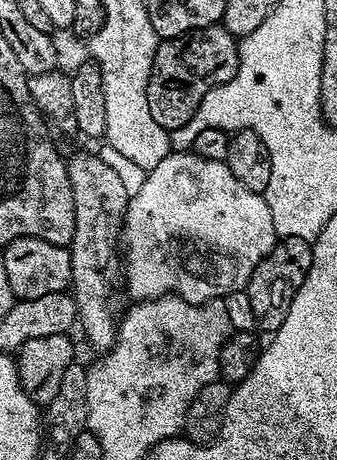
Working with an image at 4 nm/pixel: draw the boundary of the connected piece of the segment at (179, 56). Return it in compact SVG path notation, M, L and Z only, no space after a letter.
M221 24L207 26L204 30L192 30L190 34L182 34L176 38L162 39L159 47L155 49L155 59L149 76L149 113L153 115L153 120L157 120L157 124L161 124L161 128L176 132L175 130L181 129L194 114L200 113L199 105L201 100L205 100L205 92L222 82L233 80L238 67L239 42L236 35L230 34Z

